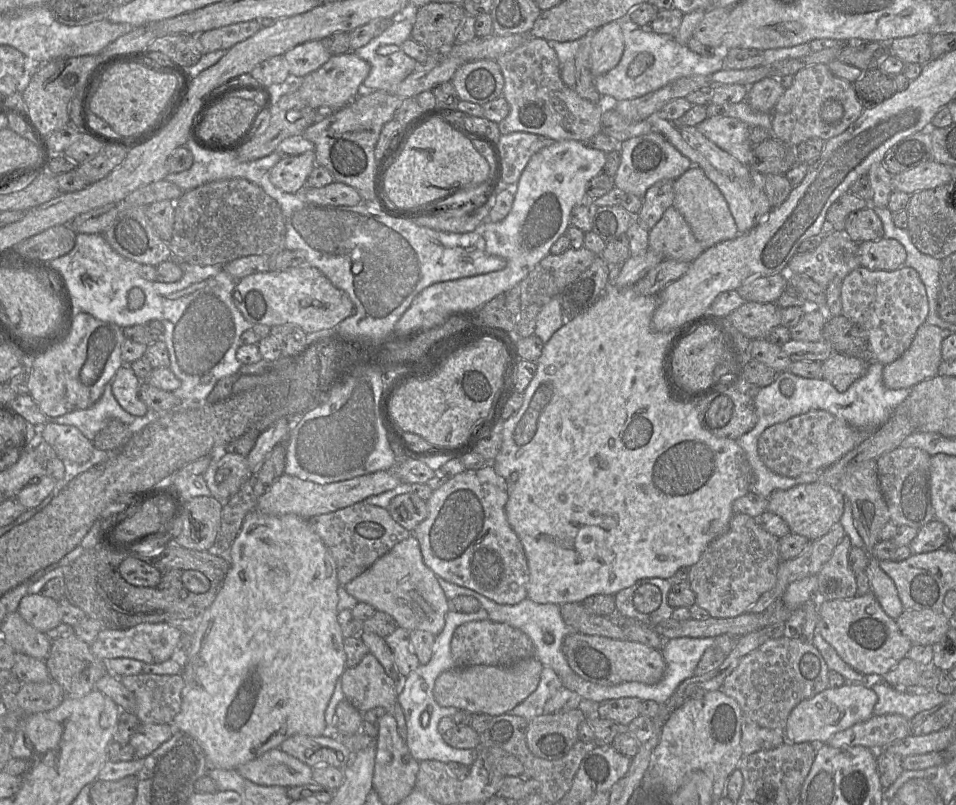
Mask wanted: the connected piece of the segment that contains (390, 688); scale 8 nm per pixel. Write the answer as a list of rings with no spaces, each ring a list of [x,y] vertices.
[[[368,653],[354,667],[342,674],[342,689],[347,699],[361,713],[377,706],[397,703],[398,684],[385,672],[382,664]]]

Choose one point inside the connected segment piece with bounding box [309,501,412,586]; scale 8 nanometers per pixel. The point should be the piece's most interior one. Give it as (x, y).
(357, 536)

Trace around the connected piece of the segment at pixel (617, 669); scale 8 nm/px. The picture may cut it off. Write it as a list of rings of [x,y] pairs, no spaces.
[[[576,632],[564,639],[562,649],[571,669],[584,680],[598,685],[611,686],[624,682],[654,685],[663,678],[666,670],[666,662],[660,650],[628,639]]]

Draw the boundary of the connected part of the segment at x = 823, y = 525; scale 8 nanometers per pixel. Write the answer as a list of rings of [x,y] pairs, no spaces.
[[[819,481],[799,484],[788,490],[775,490],[768,501],[768,512],[781,517],[789,526],[791,533],[804,536],[810,541],[821,538],[840,522],[845,505],[845,498],[837,488]]]

